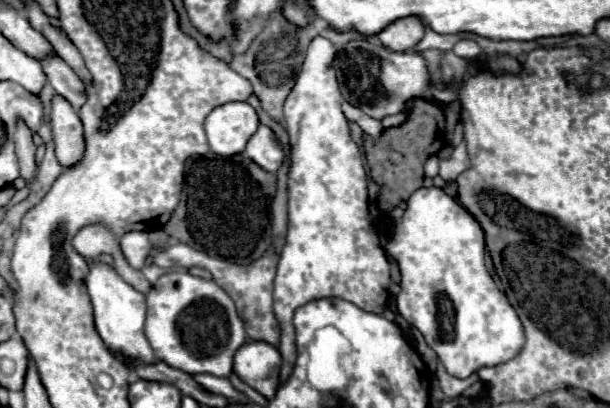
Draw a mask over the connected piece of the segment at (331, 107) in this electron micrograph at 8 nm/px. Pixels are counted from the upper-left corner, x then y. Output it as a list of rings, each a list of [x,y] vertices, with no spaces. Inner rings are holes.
[[[316,37],[302,71],[284,103],[290,133],[292,167],[288,177],[288,233],[274,279],[274,311],[282,327],[280,381],[286,383],[296,363],[292,315],[312,299],[340,297],[364,311],[382,313],[390,287],[390,265],[378,235],[370,231],[368,177],[362,155],[342,115],[342,93],[334,75],[332,41]]]

